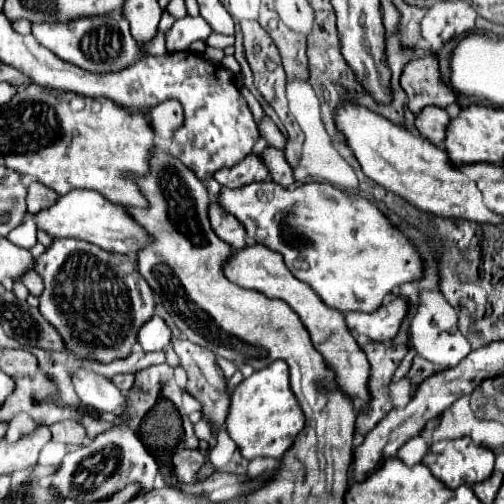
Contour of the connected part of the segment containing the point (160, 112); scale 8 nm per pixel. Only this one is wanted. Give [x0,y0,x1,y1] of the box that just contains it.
[150,100,184,140]

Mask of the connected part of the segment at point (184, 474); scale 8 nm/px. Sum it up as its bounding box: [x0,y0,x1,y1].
[172,448,204,484]

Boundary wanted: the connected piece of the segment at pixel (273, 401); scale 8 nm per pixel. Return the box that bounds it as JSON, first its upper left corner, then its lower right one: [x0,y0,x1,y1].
[226,360,305,460]

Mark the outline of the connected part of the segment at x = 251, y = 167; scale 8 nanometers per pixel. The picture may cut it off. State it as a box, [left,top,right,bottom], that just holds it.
[214,154,268,188]

